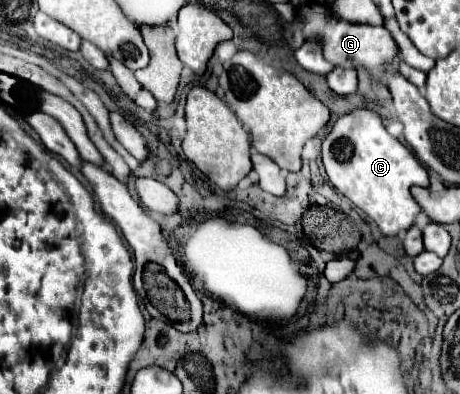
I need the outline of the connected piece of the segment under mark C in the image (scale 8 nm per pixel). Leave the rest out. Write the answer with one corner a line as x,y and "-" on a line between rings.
355,109
335,121
333,129
323,139
323,167
327,171
331,185
351,203
355,203
367,217
371,217
385,237
393,237
399,231
403,233
413,225
413,219
421,211
421,207
413,201
409,189
413,185
419,187
429,185
429,175
425,167
405,145
401,145
393,135
387,133
387,129
381,123
381,117
369,109

